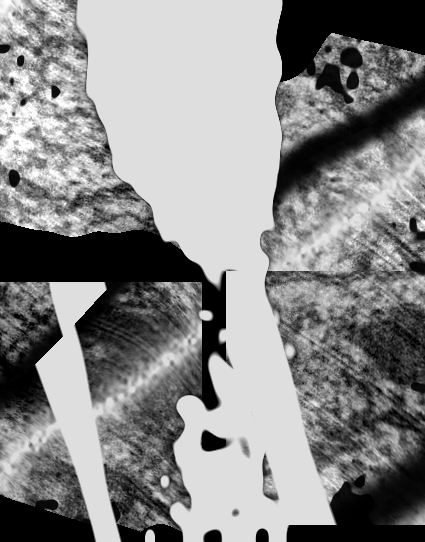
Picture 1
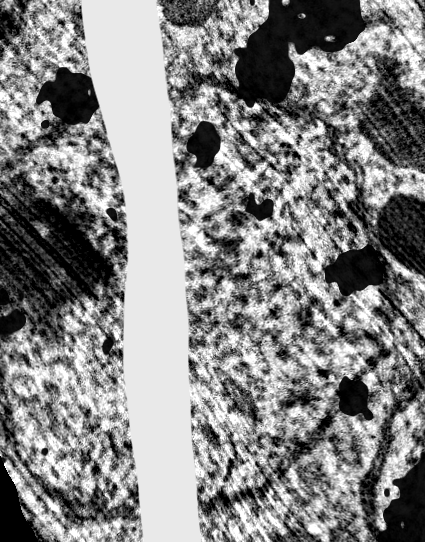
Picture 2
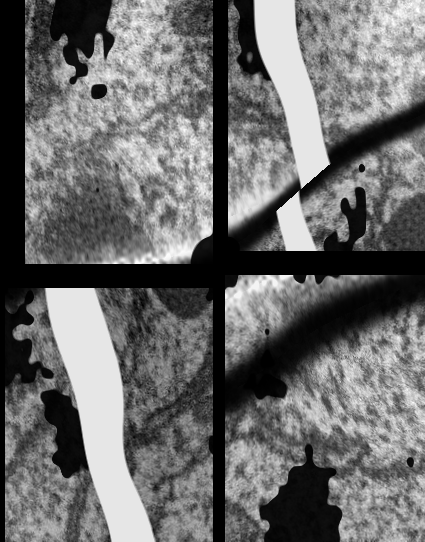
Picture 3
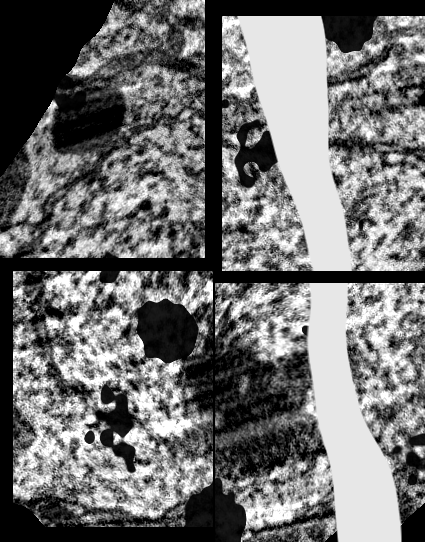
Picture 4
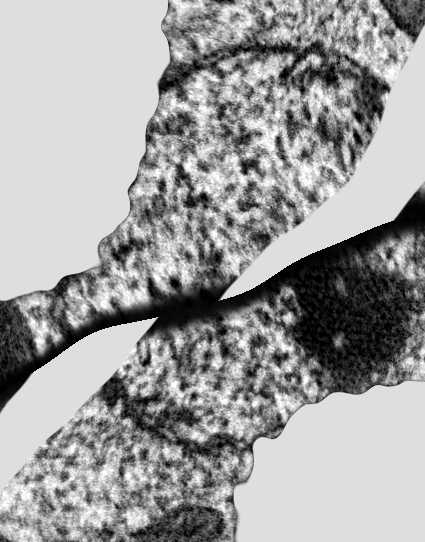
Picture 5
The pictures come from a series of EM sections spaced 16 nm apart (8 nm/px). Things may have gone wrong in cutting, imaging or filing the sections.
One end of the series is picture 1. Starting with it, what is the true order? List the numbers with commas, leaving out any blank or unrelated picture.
1, 2, 4, 5, 3

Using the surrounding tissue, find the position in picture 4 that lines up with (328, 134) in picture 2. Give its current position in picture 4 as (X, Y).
(25, 251)

